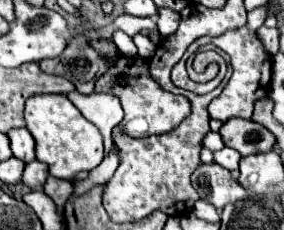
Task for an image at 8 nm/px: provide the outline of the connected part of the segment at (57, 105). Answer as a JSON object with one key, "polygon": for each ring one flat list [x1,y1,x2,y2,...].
{"polygon":[[36,95,26,101,26,129,36,141,36,159,50,167,50,175,58,179,74,179,80,171,98,167,104,159,104,143,100,129,90,123,66,95]]}

